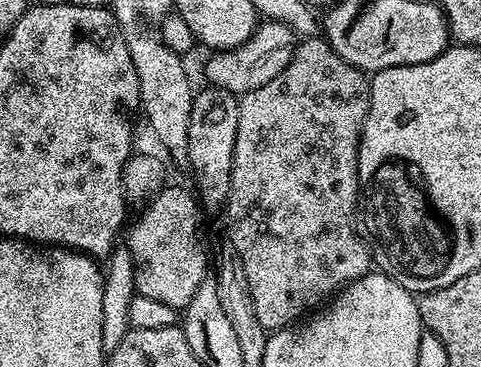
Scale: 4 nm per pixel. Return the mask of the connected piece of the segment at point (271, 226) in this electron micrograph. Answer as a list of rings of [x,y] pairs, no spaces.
[[[324,36],[306,37],[293,50],[293,58],[283,71],[269,83],[242,96],[239,101],[239,123],[235,135],[233,170],[229,197],[225,200],[225,229],[229,232],[228,244],[247,271],[247,287],[253,300],[255,319],[267,331],[284,329],[300,322],[310,311],[316,310],[326,299],[332,298],[342,287],[351,281],[358,281],[371,271],[371,250],[366,238],[359,232],[355,218],[359,213],[359,190],[357,188],[357,156],[361,146],[361,129],[369,110],[369,81],[362,70],[347,63],[325,40]]]

